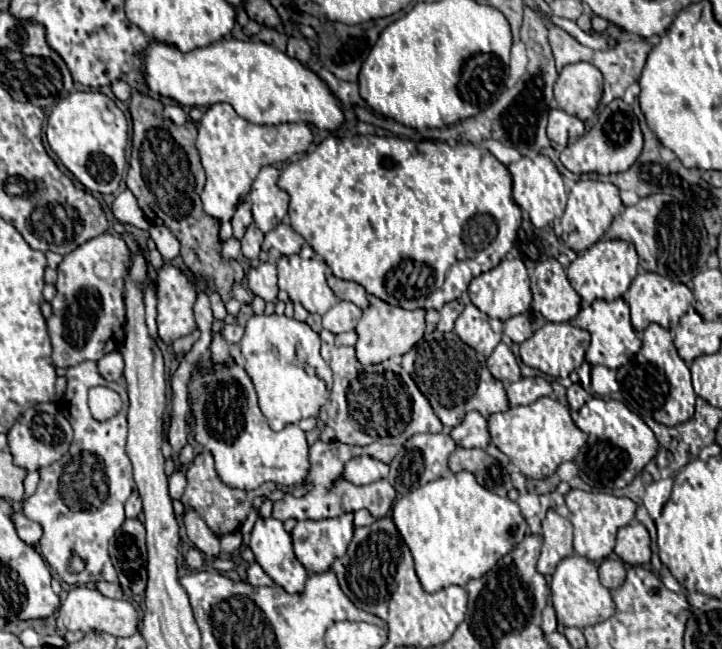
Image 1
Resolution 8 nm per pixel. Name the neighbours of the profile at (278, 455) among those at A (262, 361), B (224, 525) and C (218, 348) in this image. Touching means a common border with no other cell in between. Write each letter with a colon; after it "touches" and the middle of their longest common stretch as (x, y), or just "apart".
A: touches (259, 405)
B: touches (219, 475)
C: touches (219, 361)

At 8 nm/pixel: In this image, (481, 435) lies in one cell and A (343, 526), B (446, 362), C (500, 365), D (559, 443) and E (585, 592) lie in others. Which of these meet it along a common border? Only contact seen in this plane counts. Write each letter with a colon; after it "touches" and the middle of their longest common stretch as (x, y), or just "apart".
A: apart
B: touches (467, 413)
C: apart
D: touches (488, 430)
E: apart

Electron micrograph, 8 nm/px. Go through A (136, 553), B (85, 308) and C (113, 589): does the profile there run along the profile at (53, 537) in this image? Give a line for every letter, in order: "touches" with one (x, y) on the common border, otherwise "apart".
A: touches (109, 553)
B: touches (81, 362)
C: touches (104, 581)

